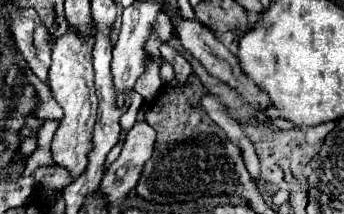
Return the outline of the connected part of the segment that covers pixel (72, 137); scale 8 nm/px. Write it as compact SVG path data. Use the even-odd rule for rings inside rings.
M92 20L92 32L88 36L80 36L74 28L68 28L64 36L60 36L52 44L52 66L48 76L48 86L56 102L64 110L64 118L60 120L54 140L52 140L52 158L56 164L68 168L72 180L84 172L88 166L88 152L92 150L92 128L96 120L98 98L94 94L94 68L92 68L92 48L96 38L96 22Z

